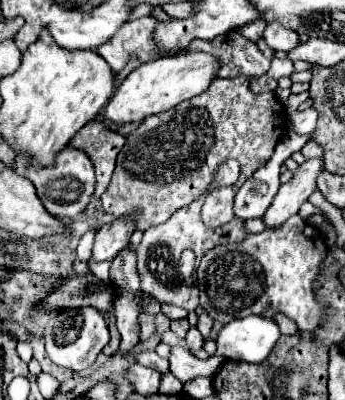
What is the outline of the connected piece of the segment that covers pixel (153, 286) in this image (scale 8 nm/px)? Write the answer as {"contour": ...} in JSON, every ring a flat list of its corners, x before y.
{"contour":[[199,196,197,200,193,200,189,206,177,210,167,222,157,224,149,230,143,232,143,240,141,244,135,248,137,252,137,272,141,276,141,292,145,296,155,298,157,302,167,302,167,304,175,304,179,308,185,310,195,310,199,304,199,294,195,286,187,286,185,278,175,272,179,266,179,256,185,248,191,248,195,252,197,258,201,258,201,254,213,246,225,244,225,242,239,242,241,238,245,238,245,230,243,230,243,220,235,218,231,222,227,222,221,228,213,228,209,230,203,222,201,222,201,206,203,206,205,198]]}

